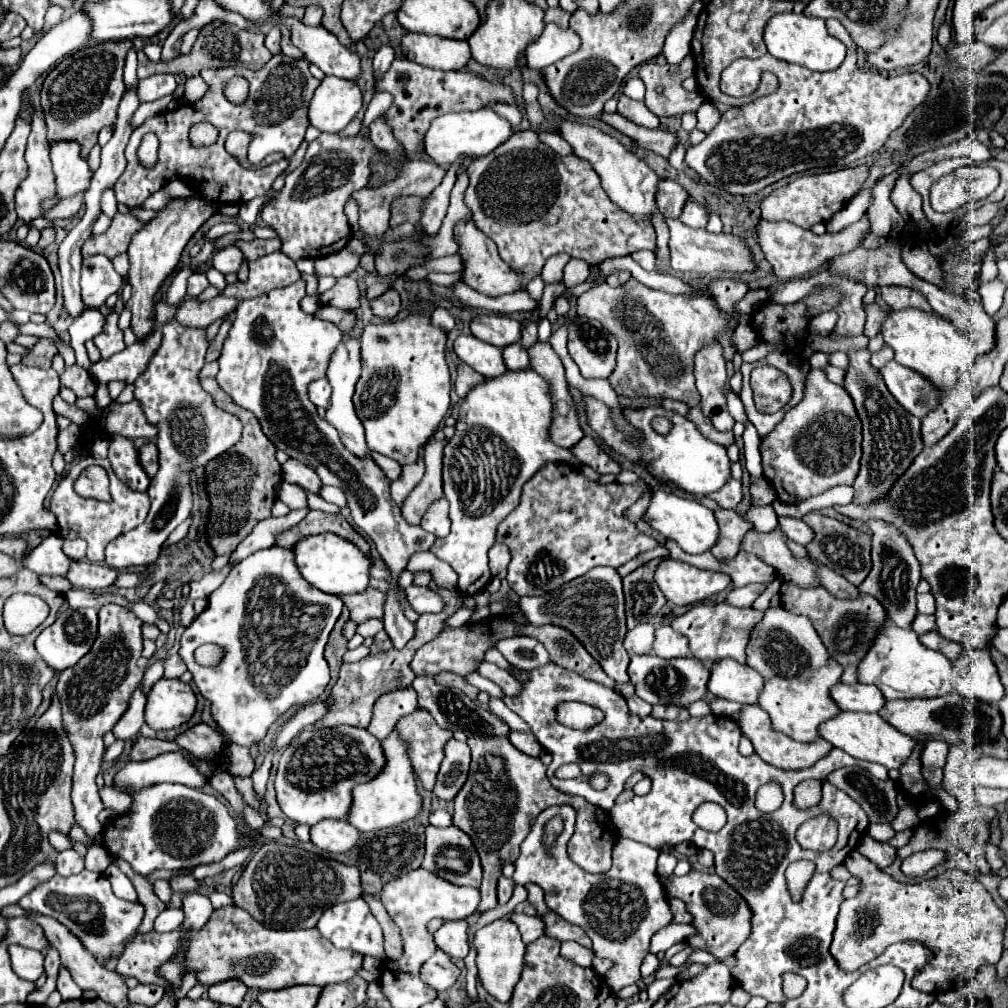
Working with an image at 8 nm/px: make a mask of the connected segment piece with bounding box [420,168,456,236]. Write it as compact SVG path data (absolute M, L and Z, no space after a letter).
M450 168L442 180L442 184L426 198L426 208L424 208L424 216L420 220L424 232L428 232L428 236L434 236L442 224L442 218L446 216L446 208L448 208L448 198L450 198L450 190L456 182L456 168Z

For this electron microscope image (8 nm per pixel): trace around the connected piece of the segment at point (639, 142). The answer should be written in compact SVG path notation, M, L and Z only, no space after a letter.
M602 112L600 116L602 122L606 122L608 126L616 128L618 132L622 132L624 136L632 138L636 142L636 146L642 146L646 150L652 150L664 158L668 158L668 154L672 152L674 144L678 142L674 134L670 134L668 130L646 130L642 126L636 126L634 122L626 120L624 116L620 116L618 112L614 114L608 114L608 112Z

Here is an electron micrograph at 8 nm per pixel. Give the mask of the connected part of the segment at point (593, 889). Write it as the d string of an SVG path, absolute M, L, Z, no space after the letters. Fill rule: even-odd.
M566 804L546 808L538 816L530 836L522 842L522 852L516 860L516 872L512 878L516 884L538 884L544 890L546 906L566 922L580 926L592 940L594 954L598 958L612 960L614 966L604 974L604 979L610 990L618 994L624 986L636 984L640 980L640 964L650 952L650 938L672 922L666 892L656 876L656 858L660 852L634 840L620 840L614 846L612 868L608 874L586 874L576 864L572 864L566 854L568 838L574 832L574 820L574 808ZM554 816L564 818L564 830L552 844L546 844L544 826Z

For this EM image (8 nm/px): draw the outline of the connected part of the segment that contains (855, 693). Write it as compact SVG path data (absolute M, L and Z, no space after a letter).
M860 682L850 686L836 684L832 686L830 696L838 708L852 712L878 712L884 706L884 696L878 692L878 688Z

